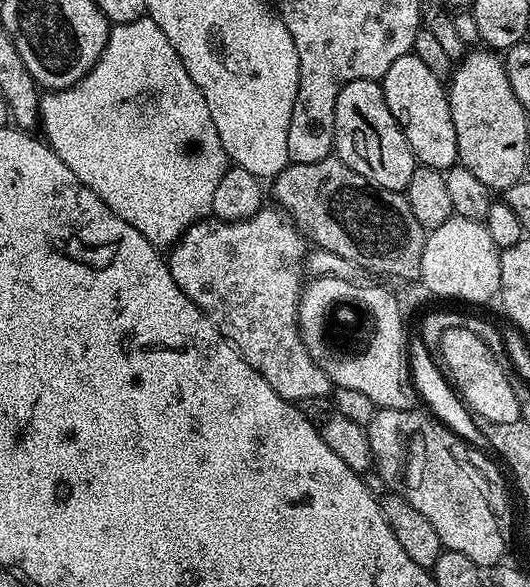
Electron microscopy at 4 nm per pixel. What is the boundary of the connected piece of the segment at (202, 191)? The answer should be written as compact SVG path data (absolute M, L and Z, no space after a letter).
M148 16L128 24L111 25L108 44L104 48L100 60L96 60L94 67L74 86L63 90L46 90L38 99L38 116L40 130L43 130L41 133L44 135L46 145L52 147L56 156L60 156L60 160L64 160L64 164L68 164L68 168L72 168L76 180L80 180L80 184L84 184L92 192L96 192L96 196L100 196L100 200L104 200L104 204L108 204L108 208L112 208L112 212L116 212L116 216L120 216L120 220L132 224L132 228L136 228L136 232L140 232L140 236L144 236L144 240L148 240L153 246L173 247L179 236L189 226L196 224L201 218L205 218L211 213L212 196L220 184L220 176L224 176L224 172L228 169L224 144L220 144L220 136L216 133L216 124L212 124L212 112L208 112L208 103L204 100L204 92L200 92L200 88L196 88L196 84L192 81L192 76L188 76L188 68L184 68L184 60L180 60L180 56L176 56L176 48L172 48L168 36L164 36L164 32L160 32L160 28Z

